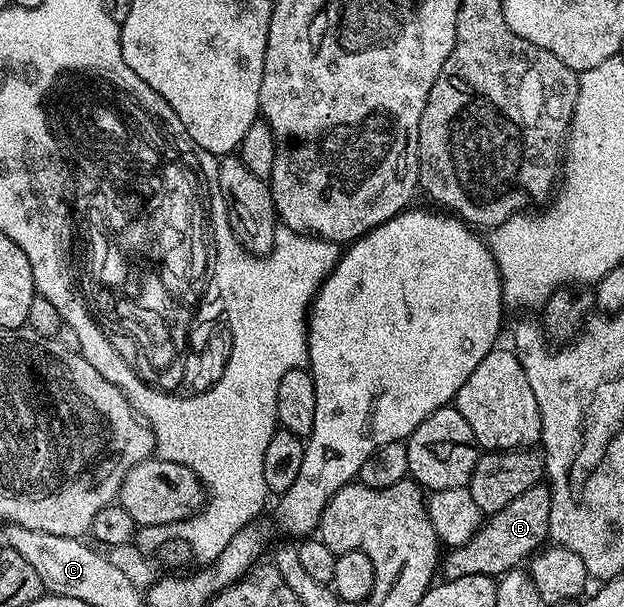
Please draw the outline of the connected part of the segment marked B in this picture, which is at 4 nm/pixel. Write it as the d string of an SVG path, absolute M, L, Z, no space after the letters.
M546 483L534 484L529 490L525 490L525 494L517 494L517 498L513 498L513 502L505 506L505 510L490 513L477 534L469 538L469 542L465 542L460 548L450 549L442 557L442 579L456 580L462 576L498 578L511 568L520 567L548 543L547 519L550 505L551 489Z

